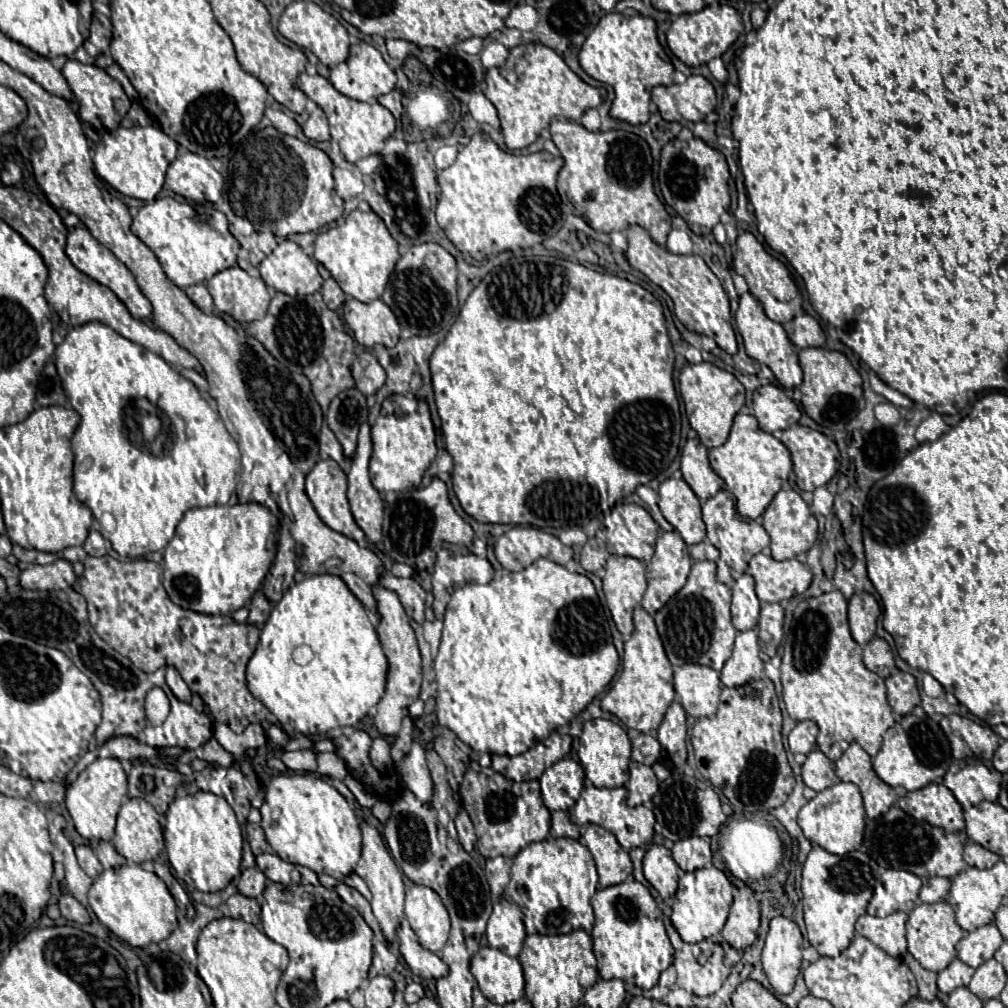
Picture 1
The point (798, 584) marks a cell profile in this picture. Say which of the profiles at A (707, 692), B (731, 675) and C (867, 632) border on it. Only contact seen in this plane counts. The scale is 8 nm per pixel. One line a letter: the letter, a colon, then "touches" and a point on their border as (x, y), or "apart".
A: apart
B: apart
C: apart

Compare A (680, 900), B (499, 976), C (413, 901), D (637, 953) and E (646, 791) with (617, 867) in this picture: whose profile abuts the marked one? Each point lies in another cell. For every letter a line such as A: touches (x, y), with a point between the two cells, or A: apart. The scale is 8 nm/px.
A: apart
B: apart
C: apart
D: touches (615, 884)
E: apart

